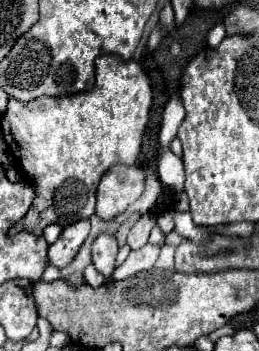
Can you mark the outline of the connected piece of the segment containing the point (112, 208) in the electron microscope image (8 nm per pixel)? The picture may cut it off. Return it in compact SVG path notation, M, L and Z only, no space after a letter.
M112 165L100 179L96 191L96 215L110 221L126 211L144 193L146 171L138 165Z

